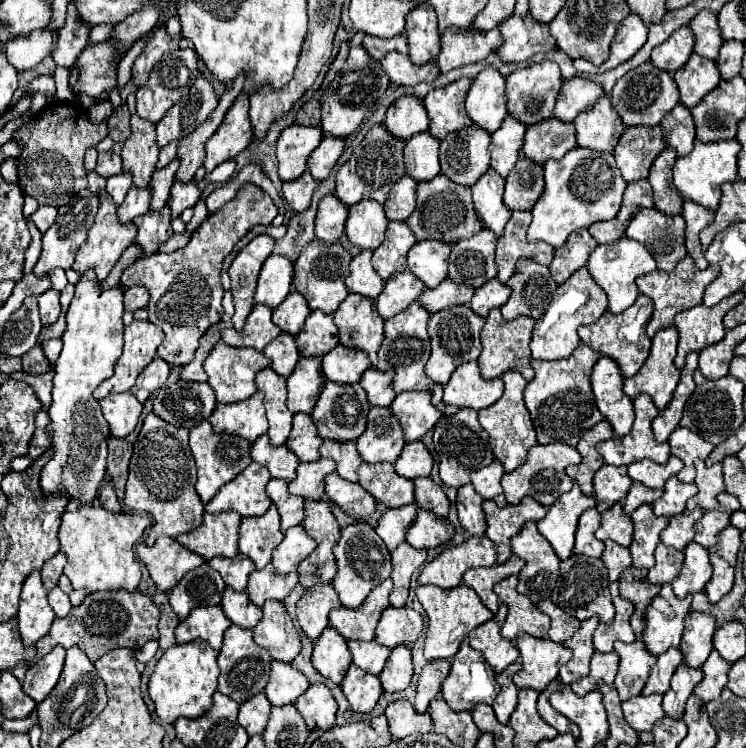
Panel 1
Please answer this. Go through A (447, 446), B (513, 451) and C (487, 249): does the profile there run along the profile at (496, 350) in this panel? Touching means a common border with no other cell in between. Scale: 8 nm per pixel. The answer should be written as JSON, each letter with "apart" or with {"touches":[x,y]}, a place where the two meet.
{"A":"apart","B":{"touches":[516,371]},"C":"apart"}

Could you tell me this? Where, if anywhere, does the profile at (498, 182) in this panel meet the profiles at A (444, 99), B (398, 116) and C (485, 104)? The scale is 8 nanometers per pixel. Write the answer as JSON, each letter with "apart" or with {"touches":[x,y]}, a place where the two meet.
{"A":"apart","B":"apart","C":"apart"}

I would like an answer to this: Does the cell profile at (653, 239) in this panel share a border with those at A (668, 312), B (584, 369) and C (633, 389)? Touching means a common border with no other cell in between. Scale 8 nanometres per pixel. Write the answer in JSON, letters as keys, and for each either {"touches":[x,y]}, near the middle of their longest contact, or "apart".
{"A":{"touches":[674,266]},"B":"apart","C":"apart"}

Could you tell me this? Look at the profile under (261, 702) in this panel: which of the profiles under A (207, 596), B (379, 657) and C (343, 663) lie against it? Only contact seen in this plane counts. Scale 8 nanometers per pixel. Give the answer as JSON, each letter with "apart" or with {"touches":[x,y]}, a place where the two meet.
{"A":"apart","B":"apart","C":"apart"}

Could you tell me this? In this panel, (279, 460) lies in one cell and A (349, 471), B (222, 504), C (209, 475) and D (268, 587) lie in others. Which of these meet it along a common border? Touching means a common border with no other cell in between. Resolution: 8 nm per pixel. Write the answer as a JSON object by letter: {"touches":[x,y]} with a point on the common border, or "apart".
{"A":"apart","B":{"touches":[263,465]},"C":{"touches":[249,452]},"D":"apart"}

